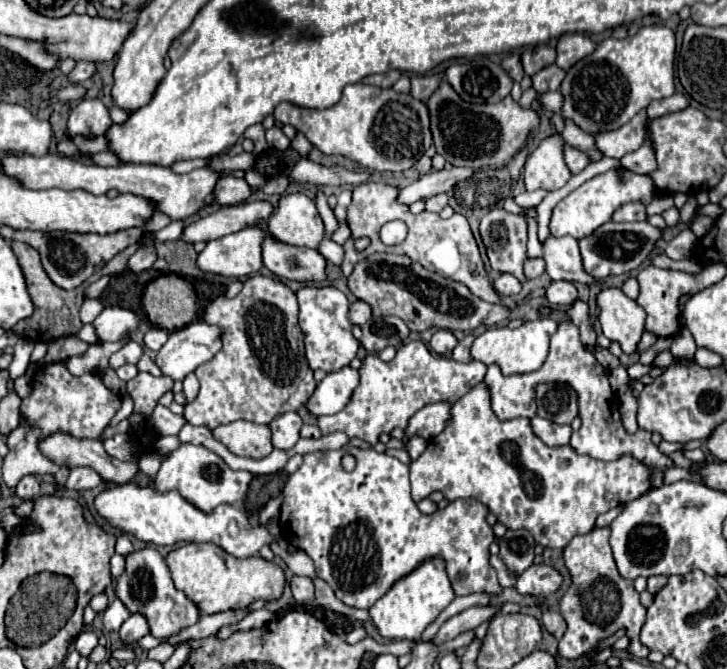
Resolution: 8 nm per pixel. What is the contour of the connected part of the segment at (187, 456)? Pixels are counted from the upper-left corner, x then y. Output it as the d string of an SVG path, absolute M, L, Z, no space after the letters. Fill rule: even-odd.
M182 443L176 451L170 453L170 457L166 461L162 461L154 483L160 491L176 489L186 501L190 501L198 509L210 513L214 507L218 507L222 503L242 507L246 501L246 493L248 493L248 485L250 485L252 477L254 475L248 471L230 469L220 455L206 449L204 445Z

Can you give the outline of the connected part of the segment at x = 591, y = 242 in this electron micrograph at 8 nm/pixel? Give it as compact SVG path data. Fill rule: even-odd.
M608 221L602 227L598 227L592 235L580 239L580 253L584 269L594 277L608 277L608 275L620 275L630 273L638 269L656 249L656 241L660 241L664 235L664 229L654 227L646 221L634 221L634 223L614 223Z

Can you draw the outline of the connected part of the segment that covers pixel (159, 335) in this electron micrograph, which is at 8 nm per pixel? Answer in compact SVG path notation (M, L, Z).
M152 326L152 329L144 335L144 345L151 349L152 351L159 351L162 345L166 343L168 339L168 333L165 329L160 329L160 327Z

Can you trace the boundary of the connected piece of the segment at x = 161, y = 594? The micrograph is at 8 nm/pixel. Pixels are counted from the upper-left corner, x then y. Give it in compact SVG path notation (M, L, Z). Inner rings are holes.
M144 547L124 555L124 573L116 577L116 597L126 605L130 613L146 615L150 623L150 633L158 639L166 639L178 635L182 629L194 625L198 621L198 607L174 587L170 571L166 567L164 557L154 547Z

